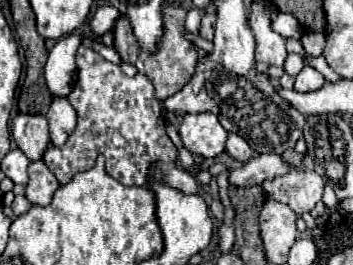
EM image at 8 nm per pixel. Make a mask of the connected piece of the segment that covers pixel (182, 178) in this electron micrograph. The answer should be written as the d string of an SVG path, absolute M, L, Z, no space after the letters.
M90 45L78 47L76 65L76 83L68 95L70 105L78 113L76 129L62 147L50 147L42 157L56 179L68 183L76 173L94 167L100 153L106 157L108 175L124 185L146 185L150 179L158 179L182 193L198 193L200 187L194 175L176 169L178 151L166 135L162 103L156 99L152 81L142 73L134 77L124 75L120 65L106 61Z

